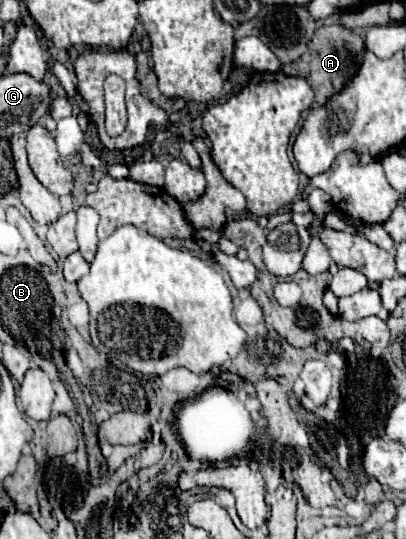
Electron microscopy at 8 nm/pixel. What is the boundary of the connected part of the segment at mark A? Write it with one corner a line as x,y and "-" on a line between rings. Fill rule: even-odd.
321,26
315,32
313,40
309,42
307,52
299,60
285,64
281,70
287,76
299,76
299,78
309,80
309,84
315,92
317,104
325,104
327,98
331,98
337,90
341,90
345,86
345,82
351,80
353,74
359,70
363,50
365,50
365,44
359,34
355,34
343,26

